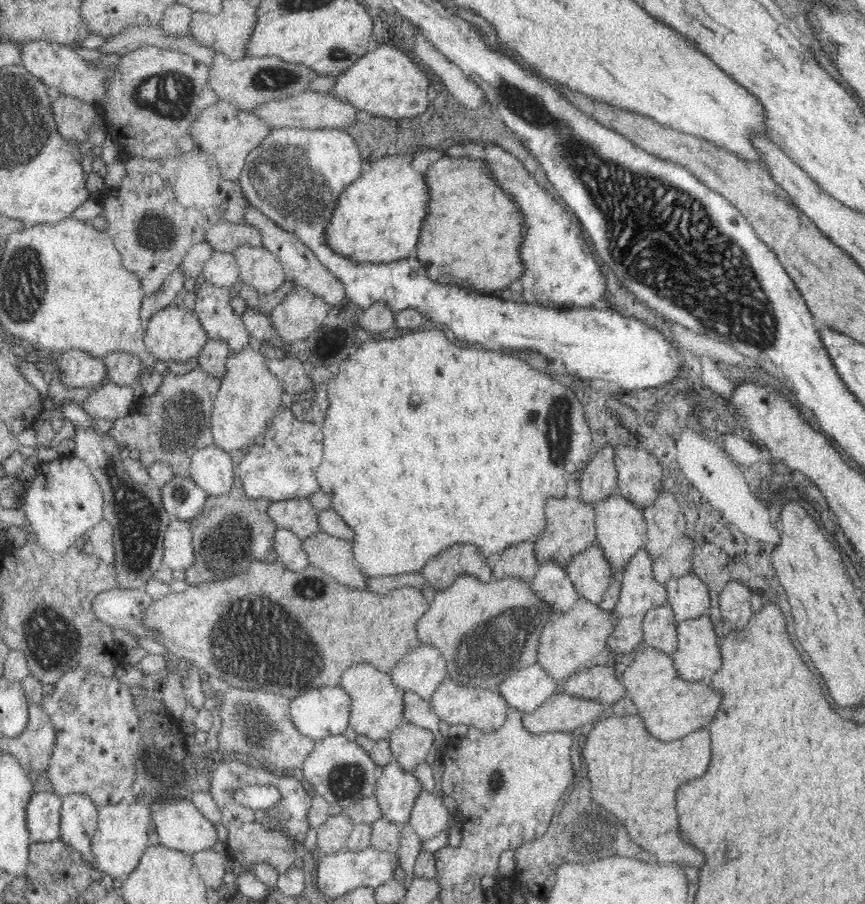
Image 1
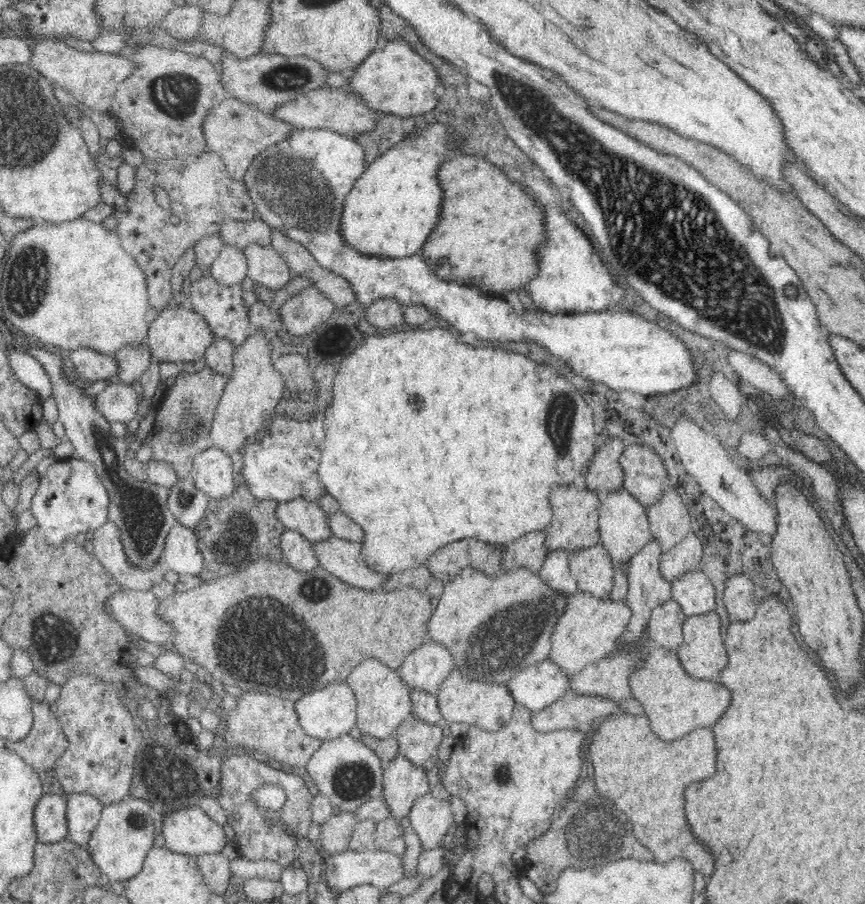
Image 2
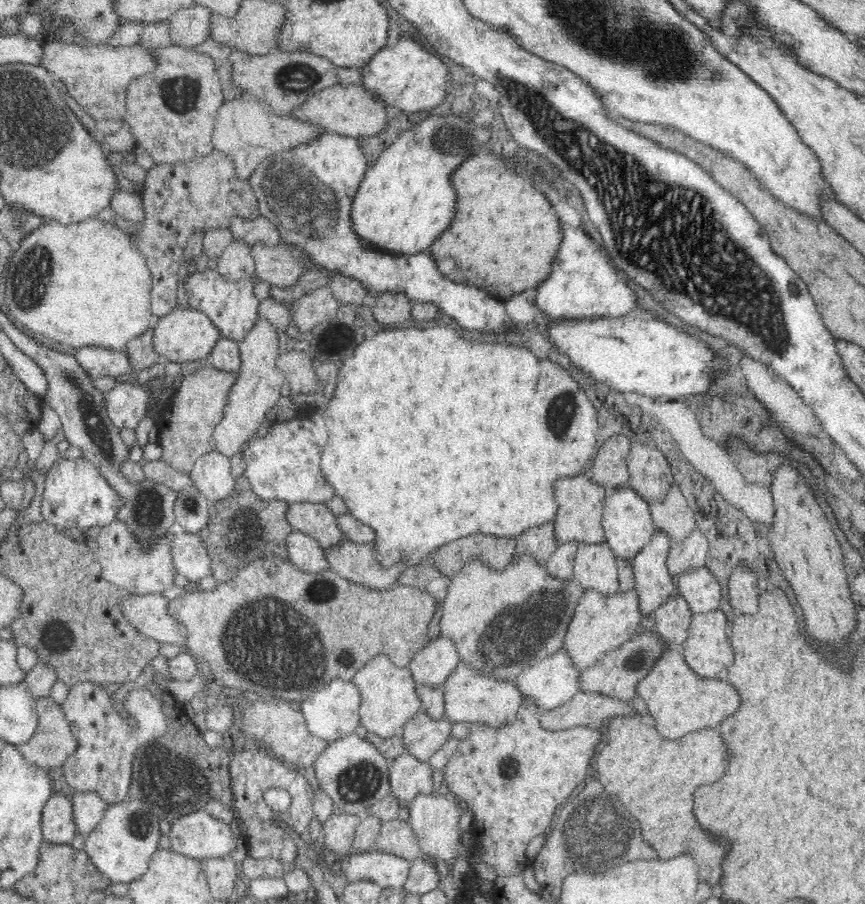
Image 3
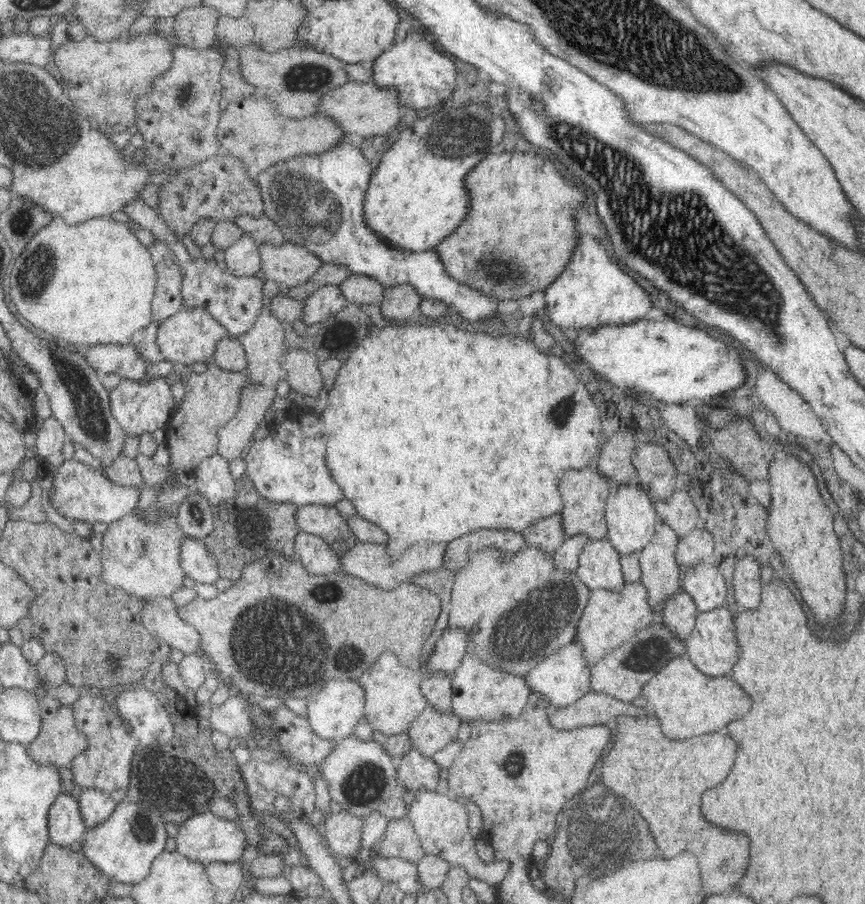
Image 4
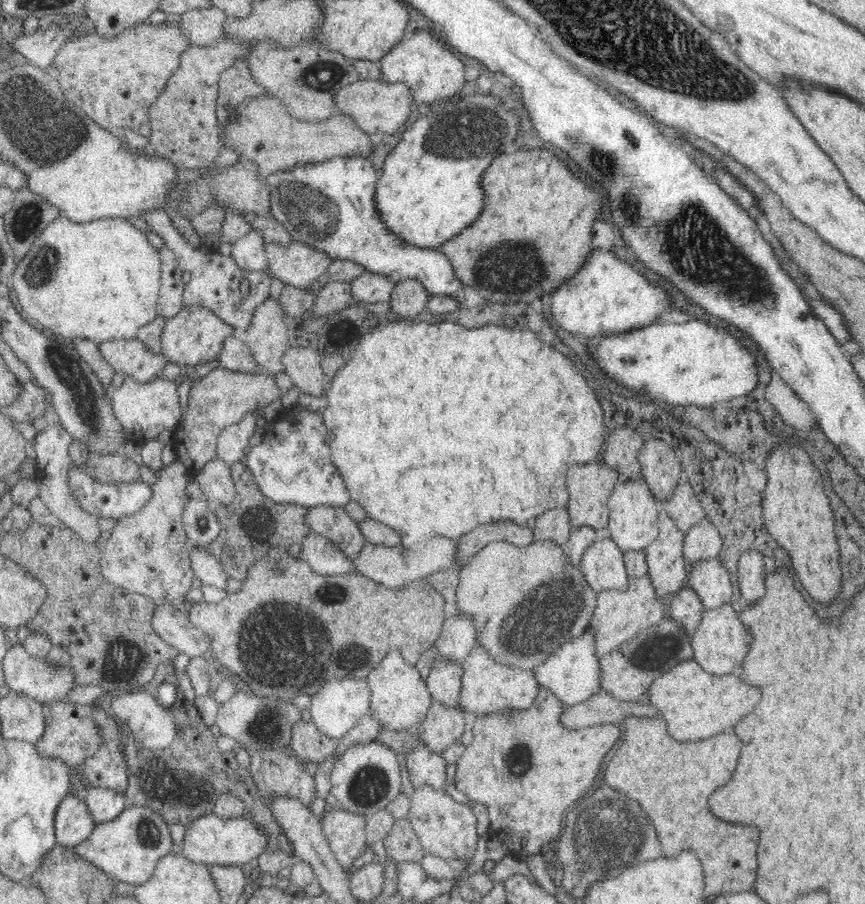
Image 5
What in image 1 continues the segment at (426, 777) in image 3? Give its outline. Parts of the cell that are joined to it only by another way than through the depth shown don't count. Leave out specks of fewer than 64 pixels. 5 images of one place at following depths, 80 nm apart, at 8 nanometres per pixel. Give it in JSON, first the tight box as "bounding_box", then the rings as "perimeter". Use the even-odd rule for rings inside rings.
{"bounding_box":[374,760,422,827],"perimeter":[[[392,760],[379,770],[374,796],[376,796],[383,817],[401,827],[409,822],[415,800],[422,790],[422,783],[418,781],[414,772],[405,771],[398,762]]]}

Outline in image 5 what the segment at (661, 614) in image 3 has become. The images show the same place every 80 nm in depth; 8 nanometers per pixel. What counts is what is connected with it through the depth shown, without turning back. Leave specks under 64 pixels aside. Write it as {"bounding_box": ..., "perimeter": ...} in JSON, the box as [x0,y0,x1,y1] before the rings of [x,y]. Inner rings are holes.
{"bounding_box":[668,589,705,635],"perimeter":[[[680,589],[673,594],[668,615],[674,618],[688,635],[694,634],[702,613],[705,611],[698,593],[694,589]]]}

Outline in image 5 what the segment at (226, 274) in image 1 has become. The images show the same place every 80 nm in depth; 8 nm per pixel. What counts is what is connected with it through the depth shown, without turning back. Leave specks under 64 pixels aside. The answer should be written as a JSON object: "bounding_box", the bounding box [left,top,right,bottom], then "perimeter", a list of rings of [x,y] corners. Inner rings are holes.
{"bounding_box":[231,231,269,272],"perimeter":[[[251,231],[236,240],[231,250],[231,256],[239,268],[249,272],[264,271],[269,266],[263,234],[258,231]]]}

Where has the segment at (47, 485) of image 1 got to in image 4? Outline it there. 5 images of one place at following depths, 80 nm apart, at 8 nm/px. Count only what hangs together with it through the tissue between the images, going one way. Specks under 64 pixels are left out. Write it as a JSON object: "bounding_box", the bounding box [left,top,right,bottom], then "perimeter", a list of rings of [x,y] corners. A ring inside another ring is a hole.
{"bounding_box":[51,459,140,525],"perimeter":[[[75,459],[65,460],[60,468],[54,469],[52,480],[54,494],[51,497],[53,508],[71,522],[80,519],[88,523],[106,522],[108,525],[133,513],[140,500],[140,487],[126,487],[106,478],[96,465],[88,466]]]}

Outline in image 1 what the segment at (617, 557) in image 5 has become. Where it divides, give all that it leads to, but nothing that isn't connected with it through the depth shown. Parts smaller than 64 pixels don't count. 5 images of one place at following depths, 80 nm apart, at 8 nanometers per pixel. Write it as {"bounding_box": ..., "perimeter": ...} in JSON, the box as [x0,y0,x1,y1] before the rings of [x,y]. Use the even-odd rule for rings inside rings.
{"bounding_box":[565,544,615,605],"perimeter":[[[598,544],[572,556],[565,569],[579,596],[597,605],[615,575]]]}

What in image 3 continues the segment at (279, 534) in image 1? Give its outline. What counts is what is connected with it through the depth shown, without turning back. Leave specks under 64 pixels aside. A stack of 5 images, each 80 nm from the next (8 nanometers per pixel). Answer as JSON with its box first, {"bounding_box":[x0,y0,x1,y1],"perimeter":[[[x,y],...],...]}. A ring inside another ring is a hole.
{"bounding_box":[284,530,329,573],"perimeter":[[[292,530],[284,543],[287,546],[288,559],[300,570],[311,573],[329,571],[324,548],[312,536]]]}

